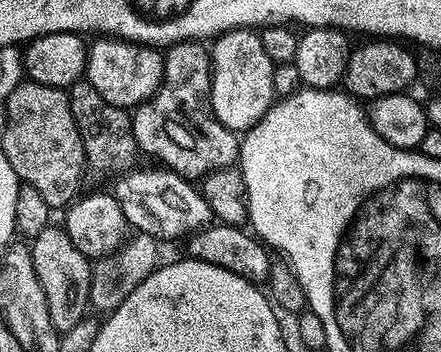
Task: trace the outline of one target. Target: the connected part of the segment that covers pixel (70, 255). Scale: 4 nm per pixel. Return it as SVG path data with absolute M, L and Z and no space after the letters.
M48 225L41 233L37 233L37 237L30 240L29 250L37 281L41 281L41 289L47 298L49 317L55 330L62 333L73 329L73 325L84 318L85 308L88 306L92 264L88 256L83 255L77 245L73 245L66 230L62 226L55 226Z

